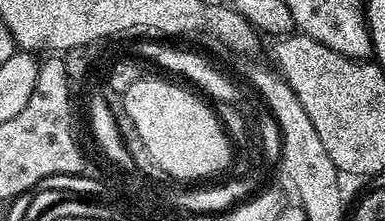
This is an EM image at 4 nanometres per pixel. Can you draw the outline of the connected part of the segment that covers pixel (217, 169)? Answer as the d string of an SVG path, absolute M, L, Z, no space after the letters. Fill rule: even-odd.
M144 75L127 88L123 107L131 115L144 146L170 178L197 181L200 177L213 177L221 172L224 174L230 168L230 134L213 114L214 106L208 100L202 100L181 85L172 85L169 81L160 81L150 75Z

